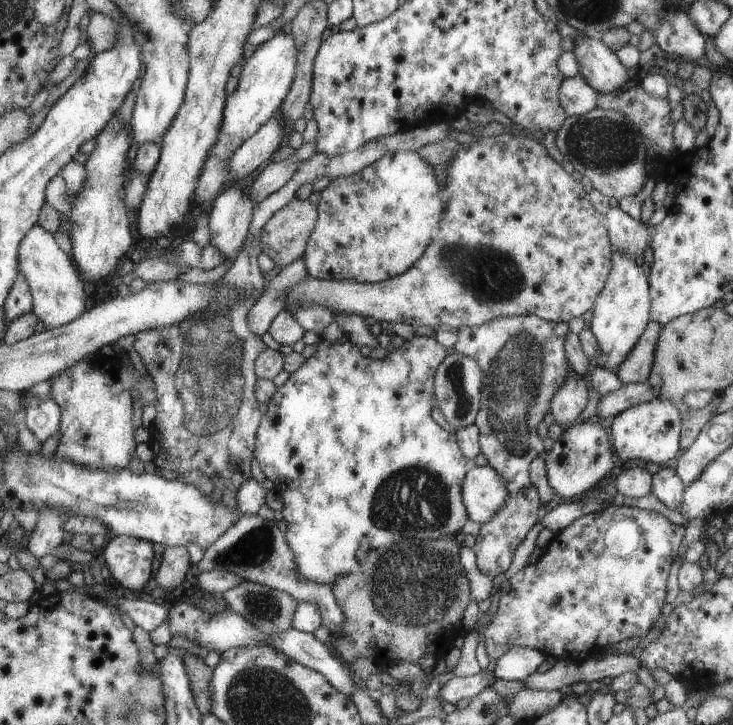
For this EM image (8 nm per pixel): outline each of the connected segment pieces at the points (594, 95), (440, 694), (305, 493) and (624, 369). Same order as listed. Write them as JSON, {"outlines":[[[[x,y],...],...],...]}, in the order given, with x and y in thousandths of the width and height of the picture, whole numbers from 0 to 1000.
{"outlines":[[[[793,103],[771,108],[763,138],[774,160],[791,161],[817,146],[819,130]]],[[[656,924],[649,932],[621,934],[606,946],[596,948],[596,963],[608,966],[608,968],[623,971],[625,967],[638,963],[644,964],[660,952],[674,943],[674,924]]],[[[472,462],[457,472],[439,466],[431,487],[417,495],[416,502],[412,502],[404,513],[396,516],[389,530],[379,534],[378,541],[368,549],[366,568],[355,582],[355,599],[349,601],[349,632],[355,637],[356,648],[360,648],[362,661],[368,661],[374,666],[375,676],[387,691],[386,717],[393,723],[387,742],[393,756],[398,759],[404,775],[404,792],[412,797],[412,803],[453,808],[462,797],[491,789],[491,781],[502,770],[502,761],[513,756],[524,756],[551,743],[563,746],[600,743],[608,737],[629,734],[633,723],[638,720],[640,713],[632,692],[632,668],[633,659],[641,651],[643,640],[632,626],[630,618],[625,618],[621,599],[608,596],[592,582],[587,560],[587,549],[592,543],[595,508],[600,505],[611,486],[613,483],[592,466],[566,462],[561,469],[553,470],[547,480],[535,481],[521,497],[510,497],[505,492],[497,494],[491,479],[480,473]]],[[[889,444],[884,454],[879,455],[879,462],[868,472],[866,481],[839,512],[849,530],[873,530],[884,526],[889,505],[894,503],[895,472],[902,454],[902,447]]]]}

